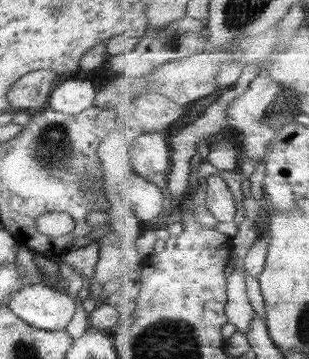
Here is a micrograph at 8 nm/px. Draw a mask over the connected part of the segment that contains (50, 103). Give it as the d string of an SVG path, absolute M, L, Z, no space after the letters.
M97 77L66 79L60 84L56 83L50 91L45 108L74 116L93 106L97 91Z

